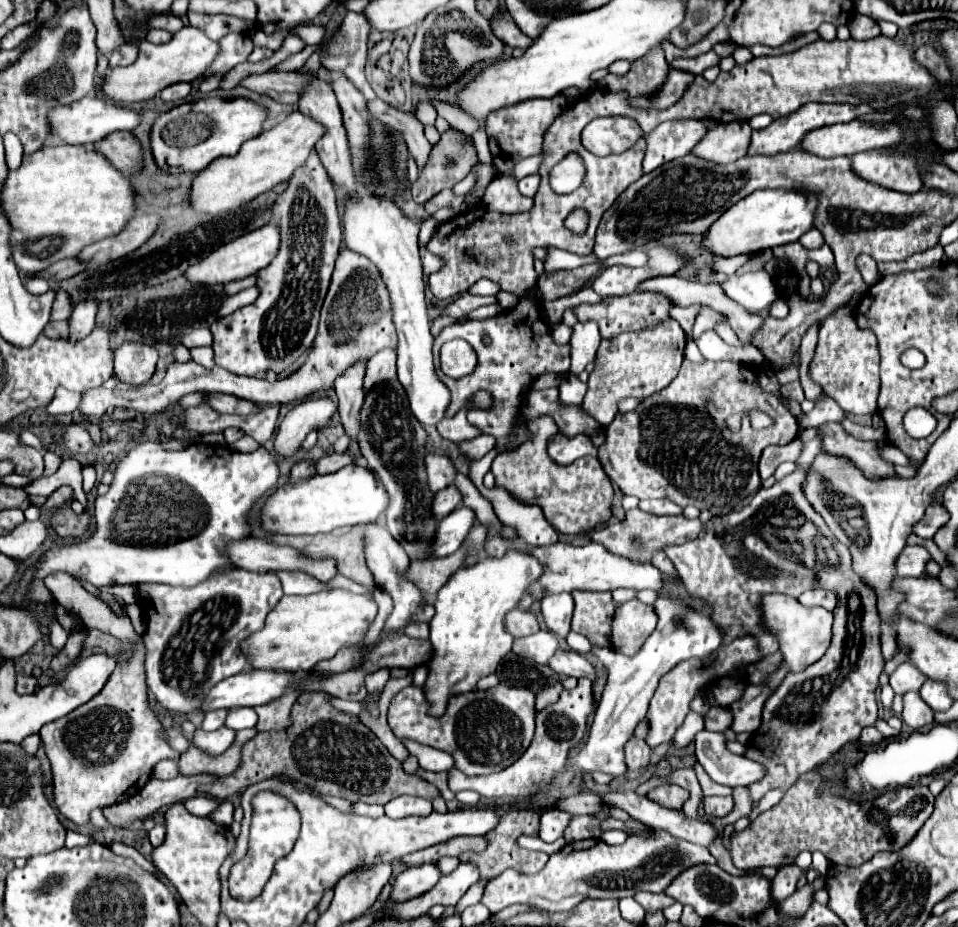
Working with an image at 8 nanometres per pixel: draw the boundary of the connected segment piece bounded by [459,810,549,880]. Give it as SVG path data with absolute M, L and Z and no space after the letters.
M509 810L501 816L499 824L487 832L487 836L485 836L487 848L483 850L483 854L461 854L459 860L475 864L479 868L481 880L493 880L509 868L513 868L521 874L535 874L546 865L549 856L543 852L525 850L525 848L517 846L517 838L521 834L537 834L537 830L539 830L539 814L535 810Z

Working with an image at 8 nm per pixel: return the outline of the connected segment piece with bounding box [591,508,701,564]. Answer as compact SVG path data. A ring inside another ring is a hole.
M635 508L625 514L623 522L607 524L603 528L591 530L591 540L603 544L615 556L623 556L631 562L647 564L647 562L651 562L653 554L665 550L667 546L683 544L683 542L689 542L691 538L695 538L699 534L699 528L701 528L699 518L689 520L685 516L655 516L655 514L647 514L639 508Z

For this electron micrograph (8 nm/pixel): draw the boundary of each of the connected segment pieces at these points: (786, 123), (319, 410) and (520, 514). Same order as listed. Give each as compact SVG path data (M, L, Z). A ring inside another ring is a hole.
M807 104L807 106L801 106L795 114L789 114L789 116L783 116L779 120L773 120L763 130L753 130L747 154L749 156L753 156L753 154L769 156L769 154L779 154L779 152L793 150L793 148L799 146L799 142L803 140L803 136L807 132L811 132L815 128L821 128L821 126L837 124L837 122L849 122L849 120L855 120L855 116L869 114L869 112L873 112L873 110L867 104L859 104L857 106L853 104Z
M315 396L291 408L283 418L275 436L275 452L279 456L293 456L311 430L321 428L335 414L335 402L325 396Z
M485 488L485 492L481 494L493 504L497 518L505 526L515 528L515 532L527 546L551 545L559 540L558 533L549 526L549 522L545 522L538 506L521 504L501 488ZM549 530L553 530L552 538Z

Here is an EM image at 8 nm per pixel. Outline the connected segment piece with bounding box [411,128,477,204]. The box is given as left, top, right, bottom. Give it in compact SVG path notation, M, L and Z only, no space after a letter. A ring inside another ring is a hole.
M449 128L443 132L441 140L429 154L429 162L411 186L413 200L417 204L425 204L443 188L453 188L463 180L469 172L469 152L477 152L477 148L473 142L467 142L467 136L461 130Z

